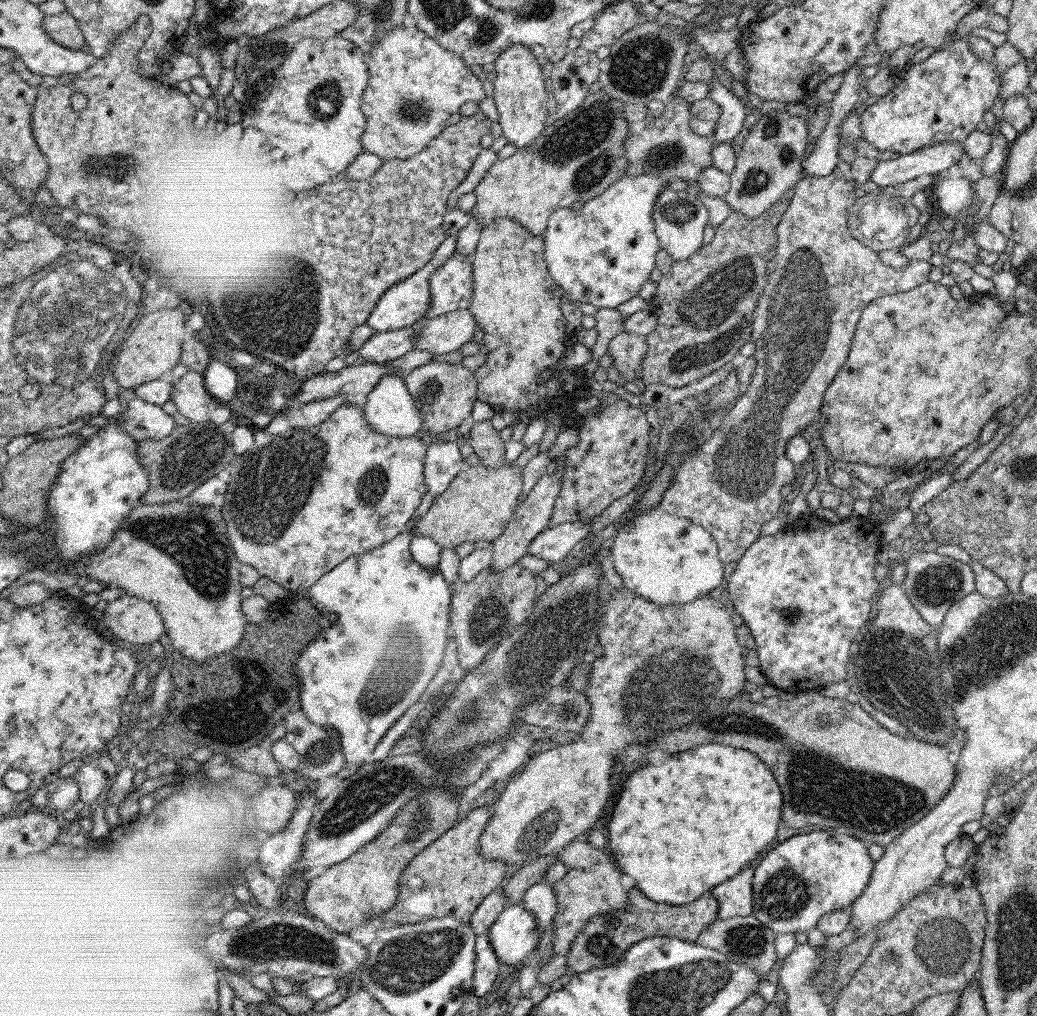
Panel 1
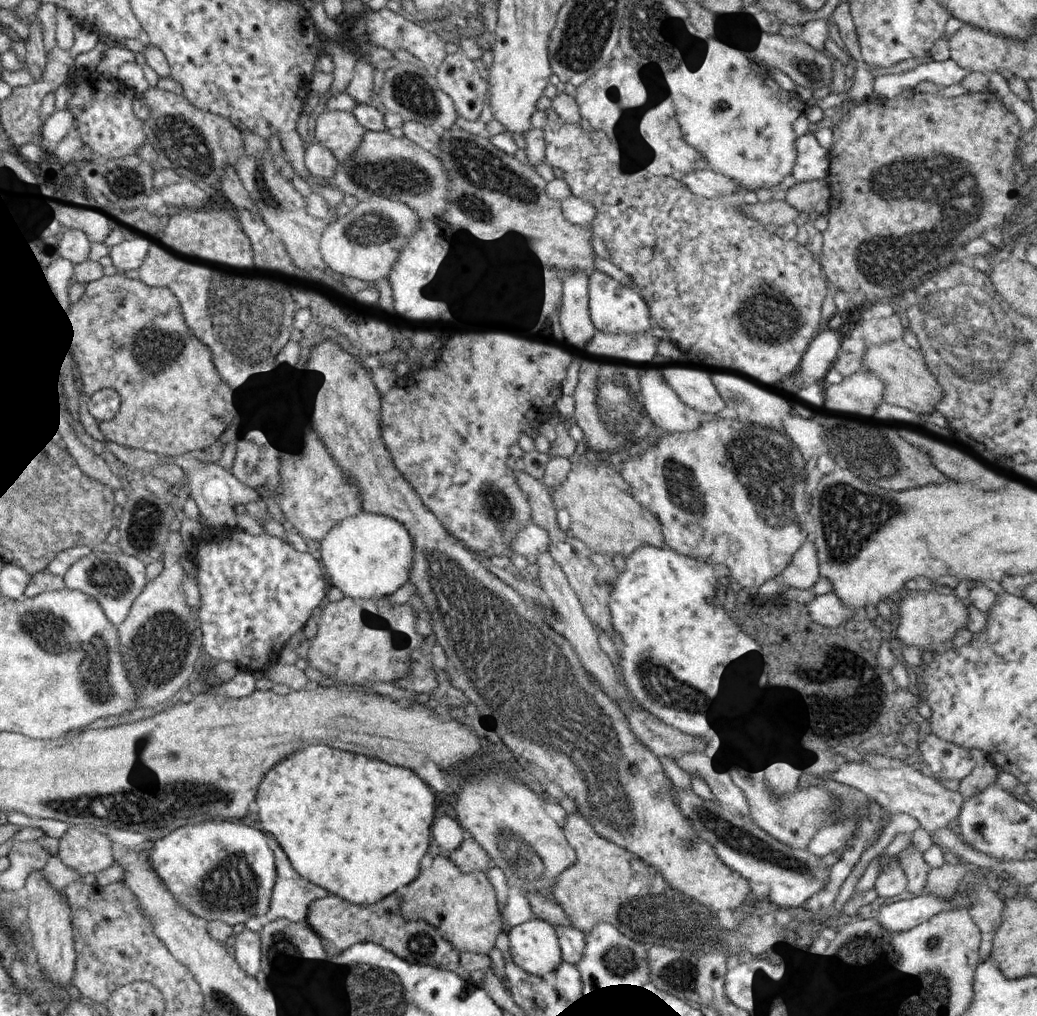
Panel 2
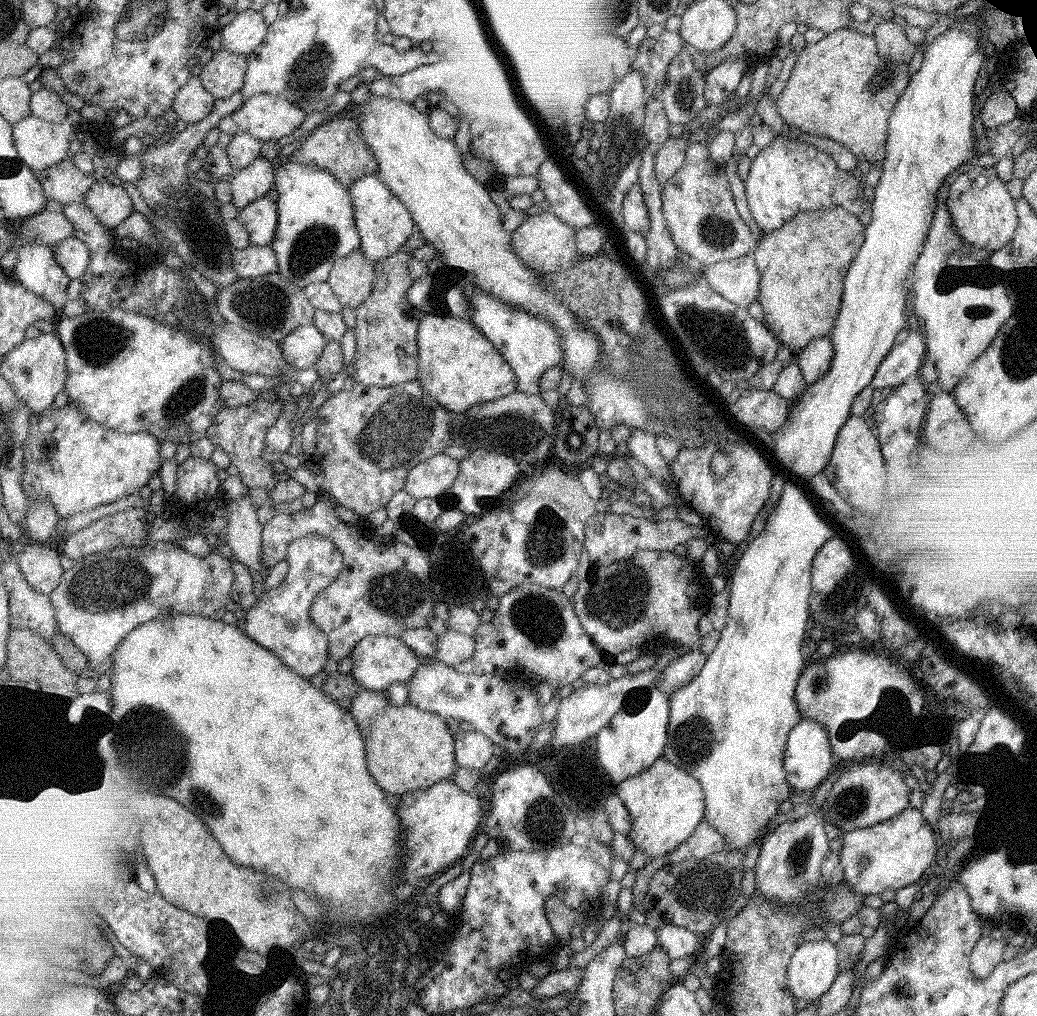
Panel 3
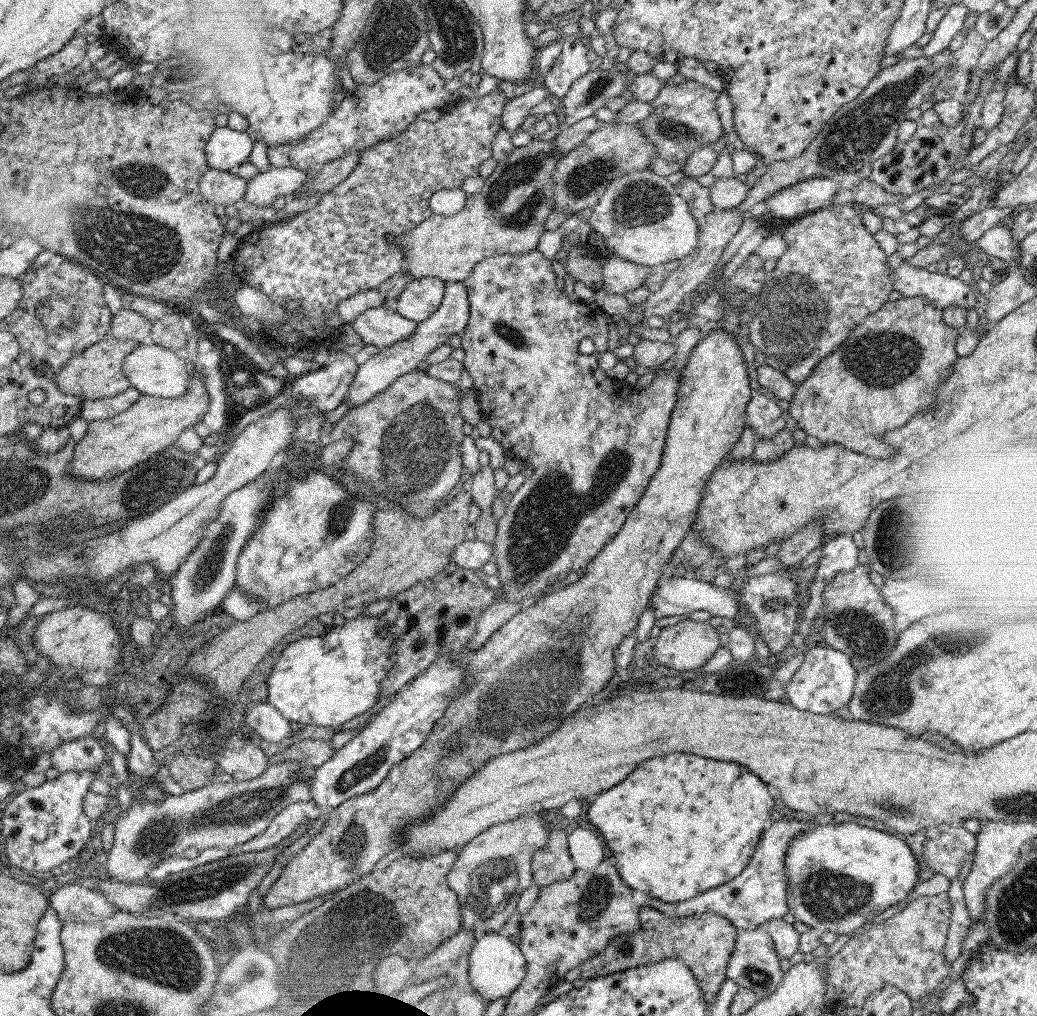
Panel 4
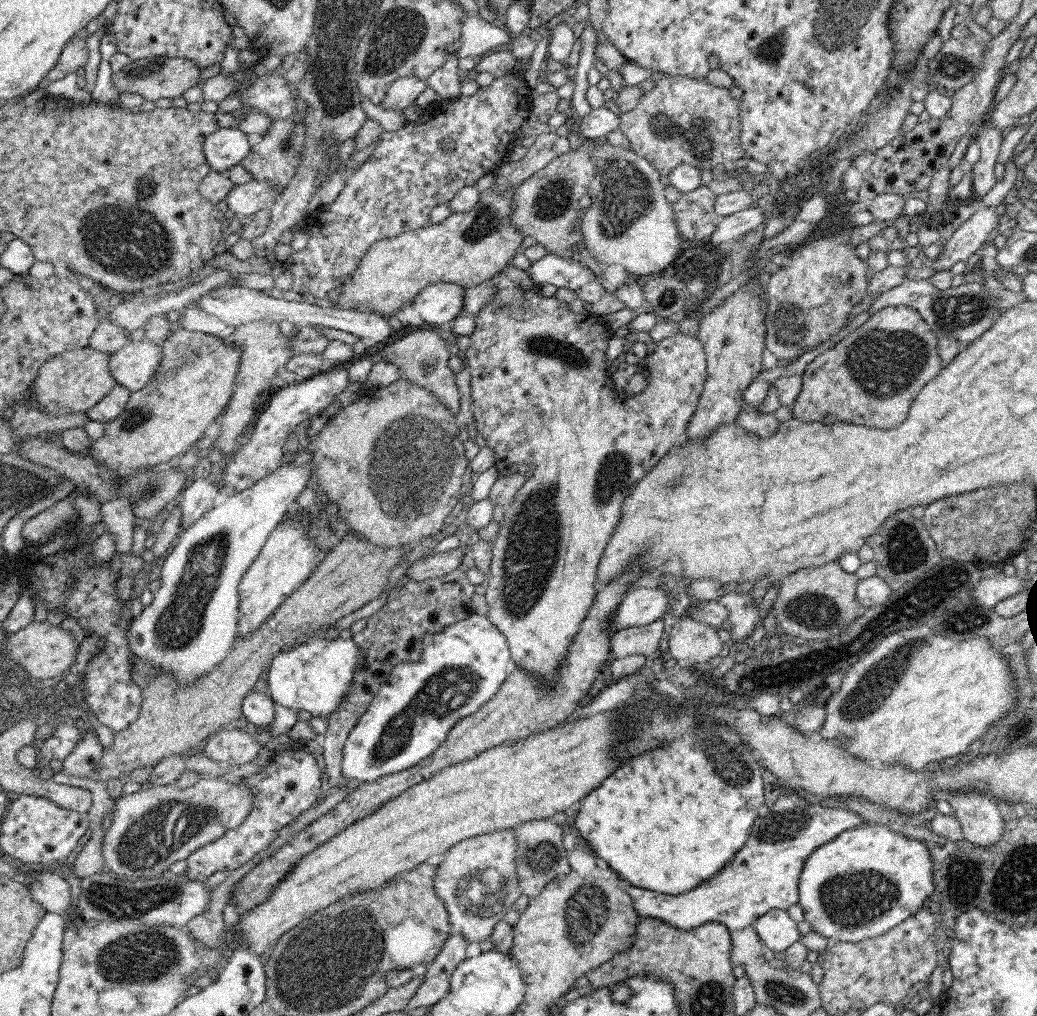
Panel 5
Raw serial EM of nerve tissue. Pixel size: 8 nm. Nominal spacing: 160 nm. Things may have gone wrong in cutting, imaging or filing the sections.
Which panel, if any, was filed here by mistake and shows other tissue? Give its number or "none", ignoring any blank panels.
3

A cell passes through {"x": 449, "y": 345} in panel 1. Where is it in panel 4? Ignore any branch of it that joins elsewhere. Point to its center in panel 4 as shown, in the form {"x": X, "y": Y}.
{"x": 383, "y": 326}

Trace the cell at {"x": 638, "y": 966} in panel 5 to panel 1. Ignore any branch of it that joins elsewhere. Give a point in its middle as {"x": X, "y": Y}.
{"x": 603, "y": 941}

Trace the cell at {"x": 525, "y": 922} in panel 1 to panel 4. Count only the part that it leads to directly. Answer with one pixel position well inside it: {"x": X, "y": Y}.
{"x": 498, "y": 967}

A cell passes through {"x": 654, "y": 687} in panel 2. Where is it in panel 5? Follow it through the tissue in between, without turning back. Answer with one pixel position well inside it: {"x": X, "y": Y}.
{"x": 316, "y": 678}

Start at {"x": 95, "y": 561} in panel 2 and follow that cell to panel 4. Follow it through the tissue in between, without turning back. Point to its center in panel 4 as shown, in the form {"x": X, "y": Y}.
{"x": 914, "y": 598}

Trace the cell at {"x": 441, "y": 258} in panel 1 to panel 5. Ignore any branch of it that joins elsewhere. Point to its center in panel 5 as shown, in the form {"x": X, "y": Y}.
{"x": 438, "y": 304}

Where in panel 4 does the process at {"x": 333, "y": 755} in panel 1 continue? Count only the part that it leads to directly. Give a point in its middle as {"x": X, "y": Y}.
{"x": 223, "y": 815}

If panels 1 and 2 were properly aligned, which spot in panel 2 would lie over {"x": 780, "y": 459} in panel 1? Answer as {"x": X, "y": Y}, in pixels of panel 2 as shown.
{"x": 260, "y": 445}

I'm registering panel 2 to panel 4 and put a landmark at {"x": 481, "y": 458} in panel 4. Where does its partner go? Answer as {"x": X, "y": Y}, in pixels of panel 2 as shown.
{"x": 559, "y": 443}

